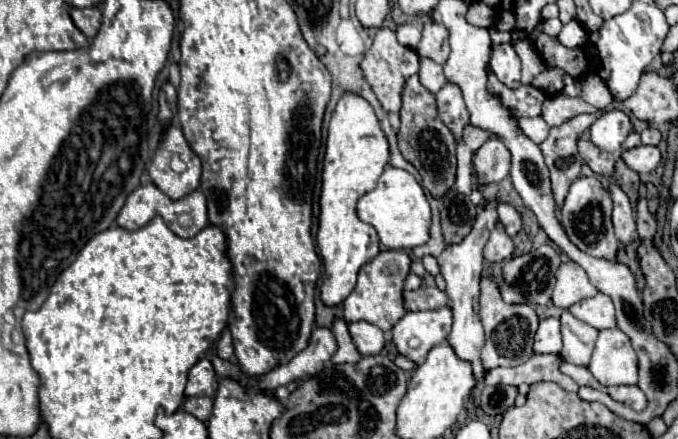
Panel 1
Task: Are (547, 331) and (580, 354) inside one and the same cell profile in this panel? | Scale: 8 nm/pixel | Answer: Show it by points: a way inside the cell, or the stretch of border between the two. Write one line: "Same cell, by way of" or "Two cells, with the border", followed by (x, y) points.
Two cells, with the border (559, 317), (561, 322), (563, 340), (563, 348), (562, 350), (560, 350), (559, 354)

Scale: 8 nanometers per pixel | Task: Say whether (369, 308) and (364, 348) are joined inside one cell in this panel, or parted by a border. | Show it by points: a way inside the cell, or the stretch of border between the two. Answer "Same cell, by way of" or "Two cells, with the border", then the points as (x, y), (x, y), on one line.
Two cells, with the border (347, 323), (354, 323), (359, 321), (369, 322), (370, 324), (373, 324), (374, 326), (380, 328), (380, 330), (383, 330), (383, 333), (387, 335)

